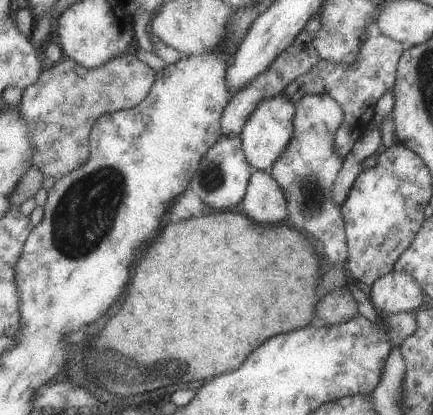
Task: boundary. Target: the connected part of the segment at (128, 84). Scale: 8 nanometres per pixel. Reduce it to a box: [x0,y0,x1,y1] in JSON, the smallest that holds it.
[19,51,155,181]

